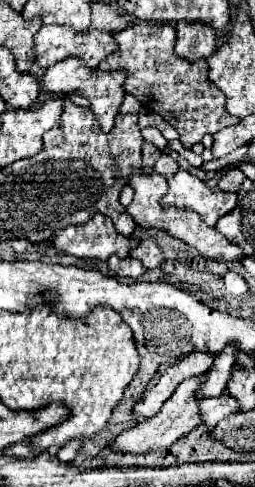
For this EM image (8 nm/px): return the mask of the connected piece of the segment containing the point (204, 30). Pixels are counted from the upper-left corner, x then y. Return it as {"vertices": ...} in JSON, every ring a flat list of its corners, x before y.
{"vertices":[[177,22,177,42,175,42,175,54,179,58,185,58,187,62,207,60,215,52,215,30,203,24,187,24]]}

